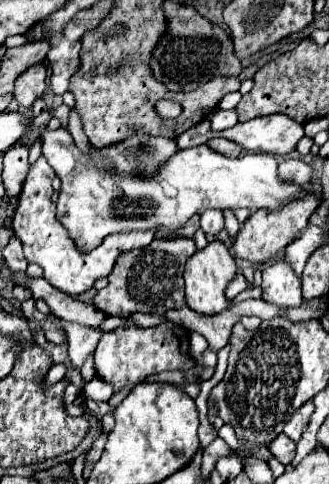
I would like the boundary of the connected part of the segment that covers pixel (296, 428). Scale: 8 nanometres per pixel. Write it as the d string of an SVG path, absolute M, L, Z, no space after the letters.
M307 401L307 403L305 403L303 407L299 407L299 411L297 411L289 421L287 421L283 433L285 433L291 441L297 443L297 441L301 439L301 435L303 435L303 429L305 429L307 423L309 423L311 413L313 413L313 403Z

